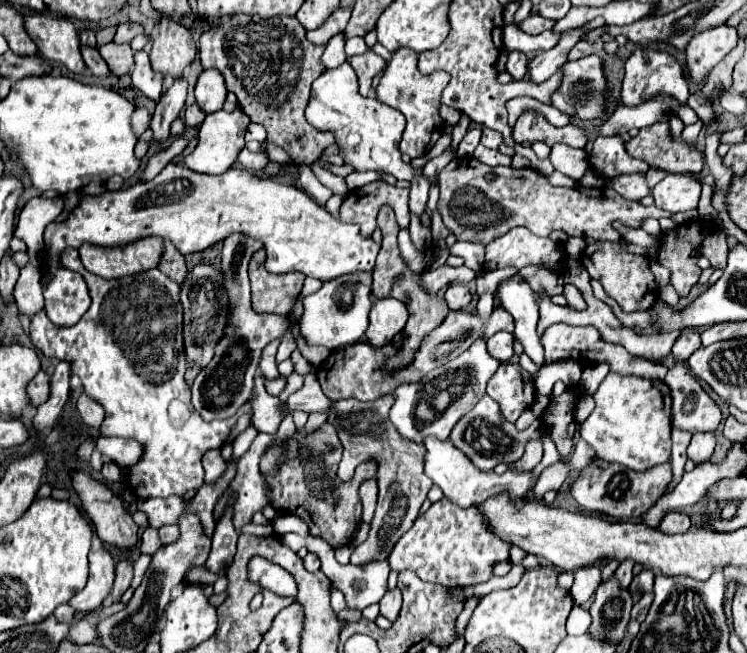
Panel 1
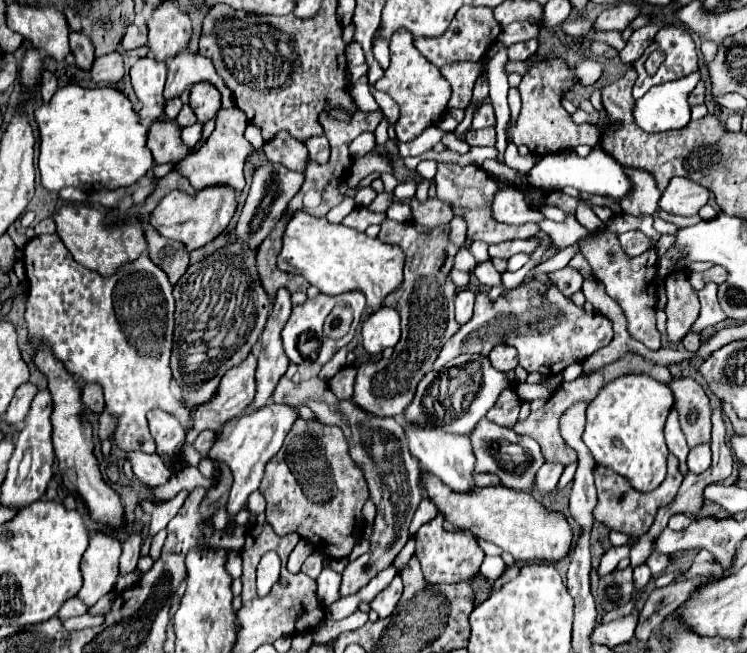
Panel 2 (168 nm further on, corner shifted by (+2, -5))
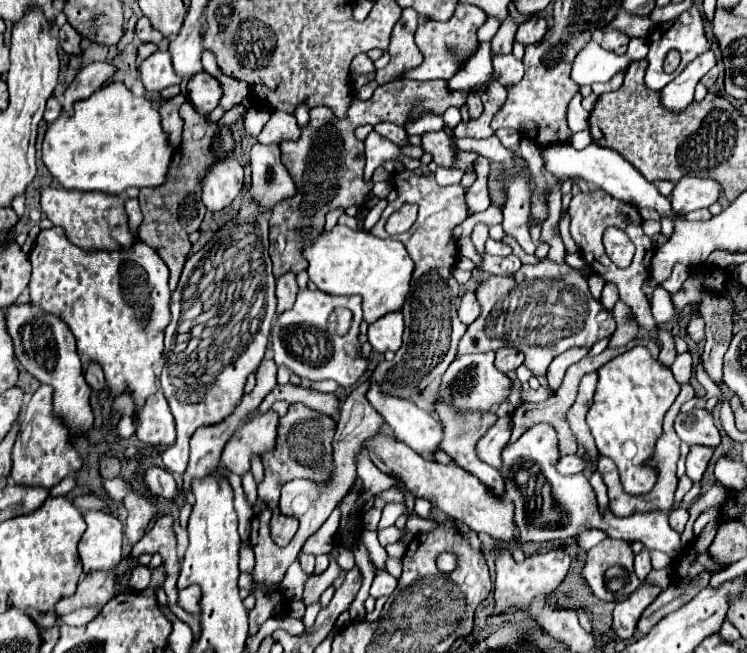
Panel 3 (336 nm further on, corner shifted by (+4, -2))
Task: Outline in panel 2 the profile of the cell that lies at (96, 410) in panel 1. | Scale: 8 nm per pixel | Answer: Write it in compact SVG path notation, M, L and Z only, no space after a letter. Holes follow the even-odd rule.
M85 384L83 386L83 404L91 412L97 412L97 414L103 412L105 402L103 402L103 390L99 384Z

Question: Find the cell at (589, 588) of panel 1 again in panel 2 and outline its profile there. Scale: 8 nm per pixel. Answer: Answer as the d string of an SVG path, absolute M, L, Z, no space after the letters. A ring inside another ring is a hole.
M621 546L621 548L611 548L609 552L605 552L603 554L603 558L601 558L601 564L599 564L599 576L601 574L609 574L611 570L615 570L617 568L617 564L619 564L619 560L623 560L625 556L629 556L629 546Z

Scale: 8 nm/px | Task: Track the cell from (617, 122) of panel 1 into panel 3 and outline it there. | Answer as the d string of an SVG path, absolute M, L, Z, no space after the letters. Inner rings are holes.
M711 51L699 55L695 61L691 61L667 87L659 91L659 101L663 103L663 109L671 113L681 113L691 105L693 91L699 79L715 65L715 55Z

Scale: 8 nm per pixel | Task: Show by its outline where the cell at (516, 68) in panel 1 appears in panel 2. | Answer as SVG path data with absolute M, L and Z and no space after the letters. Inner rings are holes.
M527 40L527 42L517 42L517 44L511 44L507 48L507 54L509 54L509 60L521 60L525 62L529 56L533 56L537 52L537 40Z

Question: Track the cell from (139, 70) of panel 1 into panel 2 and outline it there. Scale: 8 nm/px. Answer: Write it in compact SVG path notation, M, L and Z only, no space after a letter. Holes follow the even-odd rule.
M145 56L131 66L131 84L139 102L143 104L139 116L145 126L151 126L163 116L165 78L165 62L157 62L153 56Z

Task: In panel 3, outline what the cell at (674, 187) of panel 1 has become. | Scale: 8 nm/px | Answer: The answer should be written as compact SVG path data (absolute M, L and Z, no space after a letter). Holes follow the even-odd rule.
M685 175L675 185L669 199L671 199L673 211L683 215L683 213L713 205L717 201L719 193L721 193L721 187L713 179L699 179L699 177L687 177Z

